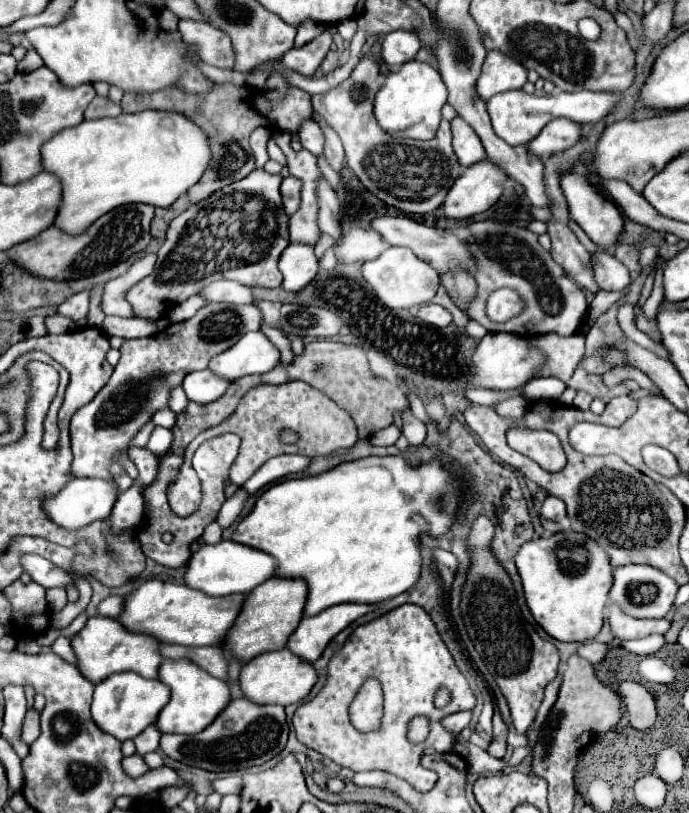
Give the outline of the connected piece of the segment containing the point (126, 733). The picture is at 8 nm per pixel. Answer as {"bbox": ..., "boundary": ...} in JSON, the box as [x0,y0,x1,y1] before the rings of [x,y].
{"bbox":[91,672,171,742],"boundary":[[[135,672],[111,674],[109,678],[105,678],[103,682],[99,682],[95,686],[91,714],[93,714],[95,724],[103,732],[107,732],[123,742],[123,740],[135,738],[149,724],[153,724],[157,720],[159,712],[163,710],[163,706],[169,702],[169,698],[171,698],[169,686],[163,684],[161,680],[147,680]]]}

